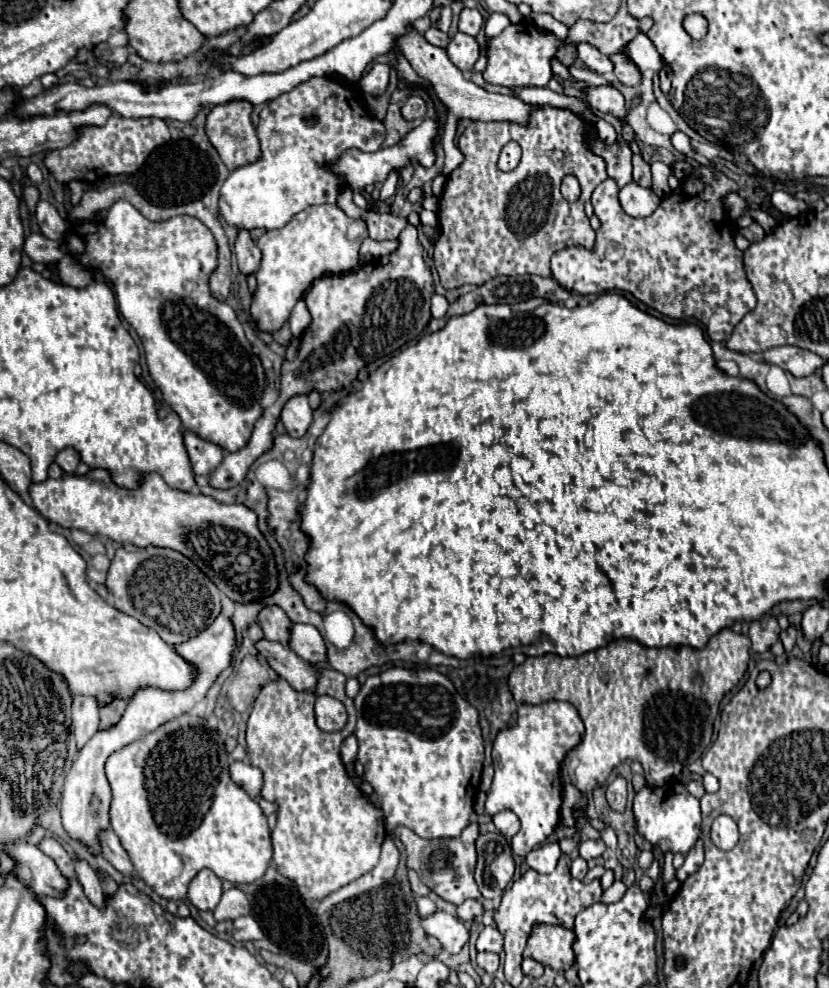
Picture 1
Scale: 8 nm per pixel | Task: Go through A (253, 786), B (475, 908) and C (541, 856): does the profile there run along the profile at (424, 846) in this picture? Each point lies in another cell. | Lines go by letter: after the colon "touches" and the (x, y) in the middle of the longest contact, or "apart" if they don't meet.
A: apart
B: touches (468, 898)
C: apart

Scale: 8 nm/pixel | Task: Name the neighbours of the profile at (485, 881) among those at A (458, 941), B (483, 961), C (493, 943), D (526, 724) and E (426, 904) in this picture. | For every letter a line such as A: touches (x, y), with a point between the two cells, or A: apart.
A: apart
B: apart
C: apart
D: touches (510, 847)
E: apart

